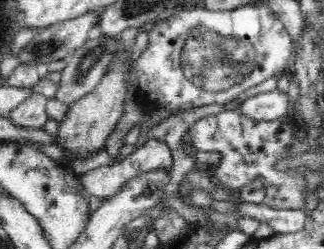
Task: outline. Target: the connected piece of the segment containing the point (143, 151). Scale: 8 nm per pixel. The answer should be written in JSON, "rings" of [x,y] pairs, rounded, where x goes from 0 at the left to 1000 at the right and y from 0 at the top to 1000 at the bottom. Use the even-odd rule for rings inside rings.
{"rings":[[[460,554],[417,610],[370,651],[275,683],[247,707],[250,739],[272,787],[321,803],[373,767],[373,751],[432,695],[503,675],[528,687],[534,631],[522,586],[485,554]]]}

